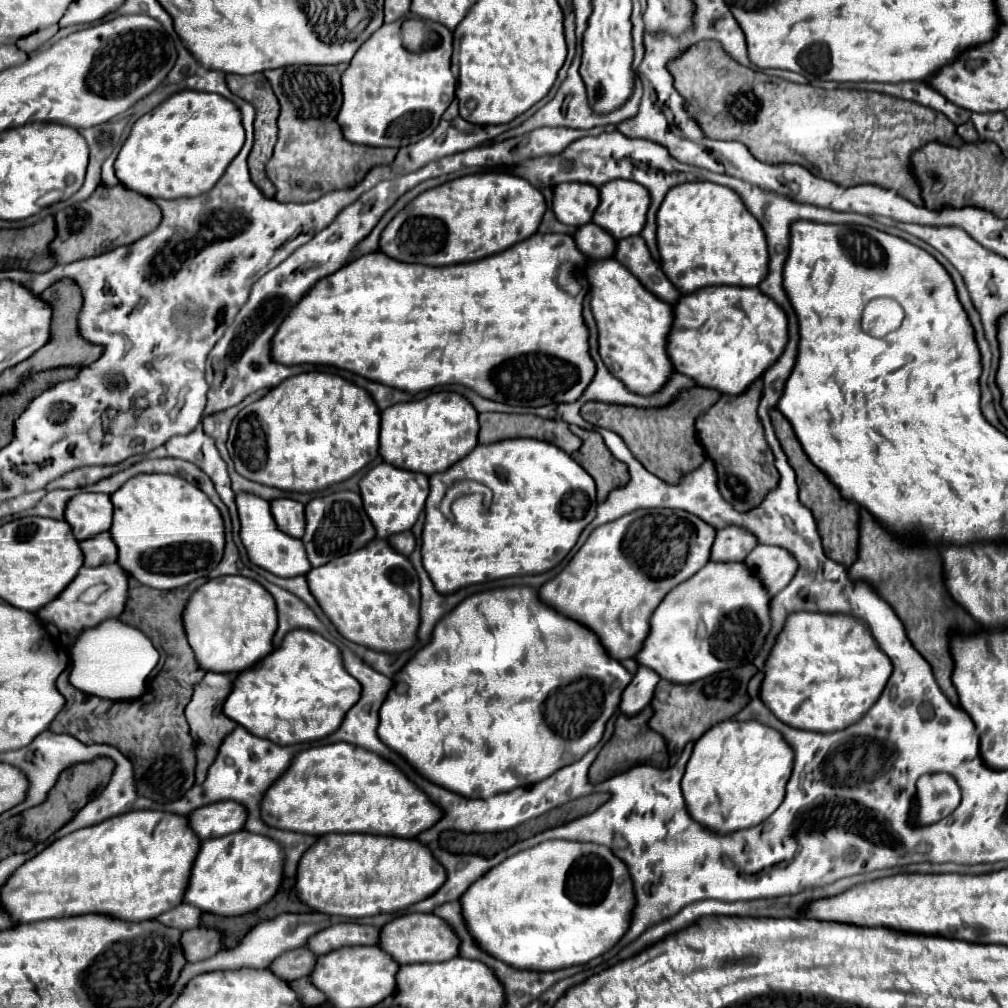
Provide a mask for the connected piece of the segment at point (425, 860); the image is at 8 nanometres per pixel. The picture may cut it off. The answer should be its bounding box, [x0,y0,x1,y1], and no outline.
[296,834,446,918]

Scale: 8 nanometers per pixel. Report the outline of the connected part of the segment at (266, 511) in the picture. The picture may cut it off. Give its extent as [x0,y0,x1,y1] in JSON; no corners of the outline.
[236,494,310,578]

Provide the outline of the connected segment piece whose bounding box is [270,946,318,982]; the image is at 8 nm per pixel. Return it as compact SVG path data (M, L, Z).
M302 946L298 950L290 950L290 954L282 954L282 958L278 958L278 962L274 962L270 970L274 970L274 974L280 974L284 980L292 982L296 978L312 974L316 960L318 956L306 946Z

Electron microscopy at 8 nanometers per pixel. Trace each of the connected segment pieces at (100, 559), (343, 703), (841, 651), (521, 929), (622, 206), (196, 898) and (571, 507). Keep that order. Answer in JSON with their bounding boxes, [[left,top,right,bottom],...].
[[80,532,118,566],[224,630,362,746],[760,612,890,732],[460,840,636,970],[592,182,650,240],[184,830,284,916],[422,438,596,594]]

